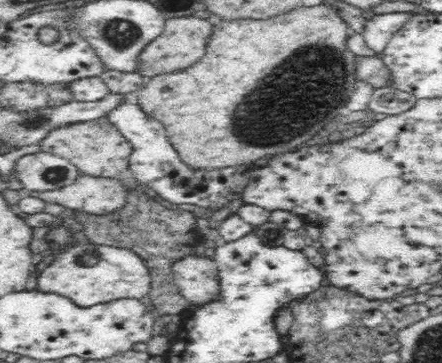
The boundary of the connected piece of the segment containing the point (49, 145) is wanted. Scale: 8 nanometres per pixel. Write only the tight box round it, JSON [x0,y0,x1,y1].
[39,115,133,178]

